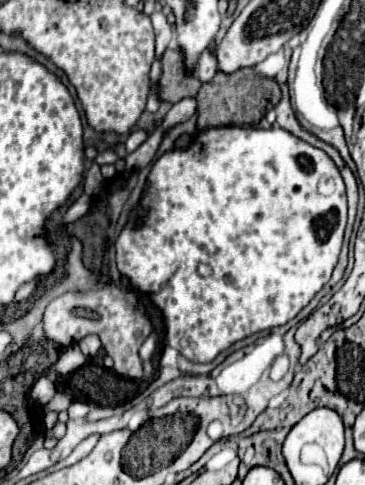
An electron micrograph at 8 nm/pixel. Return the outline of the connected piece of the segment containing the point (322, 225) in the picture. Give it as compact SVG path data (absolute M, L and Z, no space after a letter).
M211 127L195 135L191 145L183 151L167 151L161 155L147 177L147 187L143 199L139 201L135 213L143 219L143 225L135 229L135 221L131 219L127 227L121 231L119 239L115 241L115 263L123 277L129 279L133 289L139 293L149 295L149 299L163 311L165 329L167 329L167 343L175 347L183 357L193 363L209 363L221 351L229 349L233 343L259 333L263 329L273 329L291 321L329 281L337 257L343 243L345 223L347 223L347 197L341 173L333 161L329 161L327 153L321 149L293 137L293 133L285 133L281 127L259 129L259 127Z

